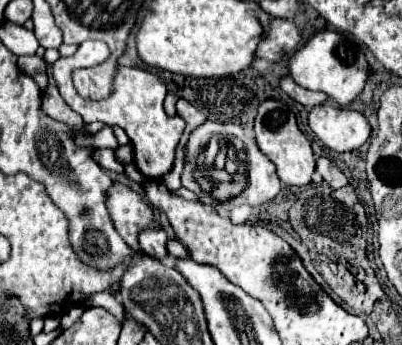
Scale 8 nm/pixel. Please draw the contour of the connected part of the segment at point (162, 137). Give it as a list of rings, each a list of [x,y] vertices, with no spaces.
[[[75,55],[61,57],[57,63],[53,63],[55,83],[61,91],[61,95],[65,97],[65,101],[69,103],[69,107],[73,111],[77,111],[85,123],[101,121],[105,125],[121,127],[129,135],[129,139],[135,147],[135,165],[139,167],[139,171],[145,177],[159,179],[163,173],[167,173],[173,167],[175,147],[185,129],[185,121],[181,121],[181,117],[177,117],[177,115],[173,119],[167,117],[167,113],[163,109],[167,89],[159,81],[159,77],[155,77],[149,71],[137,69],[137,67],[119,67],[119,73],[115,77],[113,95],[107,99],[101,99],[101,101],[91,101],[91,99],[79,97],[77,89],[73,87],[73,77],[71,77],[73,69],[79,69],[79,61],[75,61]]]

